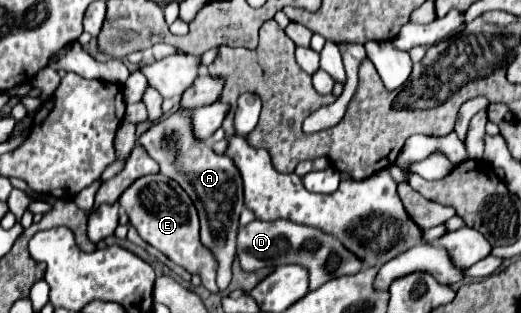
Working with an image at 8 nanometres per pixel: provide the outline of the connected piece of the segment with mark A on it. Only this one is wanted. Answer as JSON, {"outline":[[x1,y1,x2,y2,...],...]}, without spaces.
{"outline":[[176,110,172,116,154,122,142,136,140,144,148,150,152,160,160,164,160,174,174,178,192,198,200,216,200,240,208,246,218,260,218,288,224,292,232,278,232,260,236,254,238,218,244,206,242,178,232,158,218,156,208,142,196,140,190,126,192,110]]}

